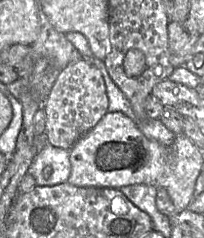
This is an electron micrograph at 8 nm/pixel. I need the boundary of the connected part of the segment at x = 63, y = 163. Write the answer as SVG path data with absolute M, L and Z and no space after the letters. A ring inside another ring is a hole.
M47 143L32 160L27 174L34 177L37 186L54 186L68 182L71 173L69 150ZM46 166L51 166L53 169L49 179L43 176L43 169Z

